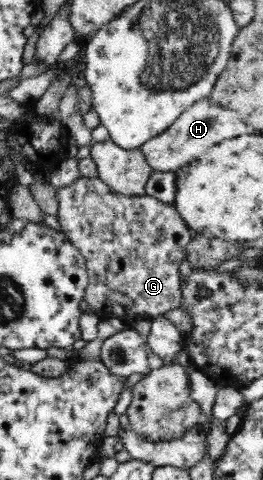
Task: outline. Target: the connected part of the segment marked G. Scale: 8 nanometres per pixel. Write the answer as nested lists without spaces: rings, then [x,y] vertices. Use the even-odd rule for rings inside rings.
[[[82,176],[72,185],[59,188],[58,199],[58,221],[73,247],[83,256],[89,275],[84,299],[100,319],[118,317],[122,320],[126,315],[138,315],[145,322],[180,307],[180,261],[195,234],[174,205],[146,194],[127,196],[116,193],[99,176]]]

